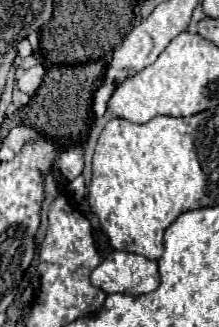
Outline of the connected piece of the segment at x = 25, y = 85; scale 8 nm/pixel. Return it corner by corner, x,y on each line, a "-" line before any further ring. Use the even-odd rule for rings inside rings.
36,65
36,67
32,67
32,69
28,69
28,71
22,73
22,77
18,79
18,89
24,91
24,93
28,93
28,95
32,95
40,87
42,77
44,77
44,67

